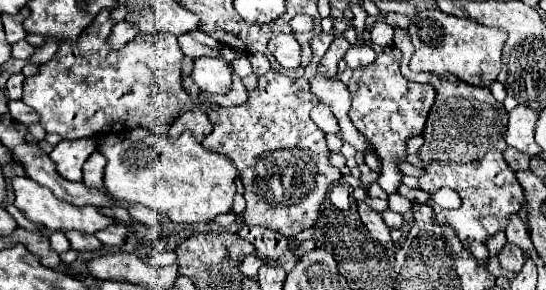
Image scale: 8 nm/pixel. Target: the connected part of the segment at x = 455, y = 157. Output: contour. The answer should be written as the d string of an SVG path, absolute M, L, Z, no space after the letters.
M394 27L394 45L402 51L402 75L412 82L430 84L436 90L436 100L424 129L424 147L418 153L418 157L426 163L426 175L420 179L420 189L436 193L442 187L450 187L462 199L458 209L442 209L434 203L434 199L428 199L426 203L436 209L436 217L440 221L450 223L462 245L478 257L478 261L488 261L486 239L500 229L504 231L508 217L518 213L524 203L522 187L502 155L506 149L504 135L508 111L492 97L488 87L474 87L450 73L410 71L408 63L414 51L408 29Z

